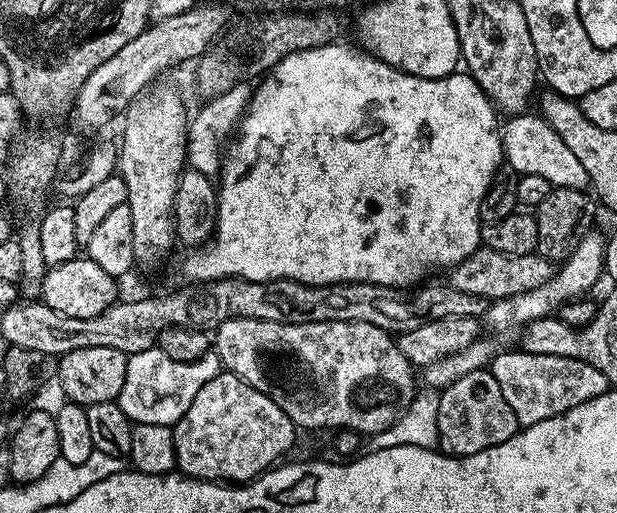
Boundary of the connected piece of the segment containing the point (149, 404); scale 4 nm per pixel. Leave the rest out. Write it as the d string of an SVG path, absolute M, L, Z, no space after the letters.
M158 346L133 352L129 355L126 366L126 382L122 382L120 399L121 410L128 419L136 424L167 424L174 426L190 410L190 402L194 402L194 394L210 382L222 370L220 357L209 350L200 360L194 362L174 362Z

